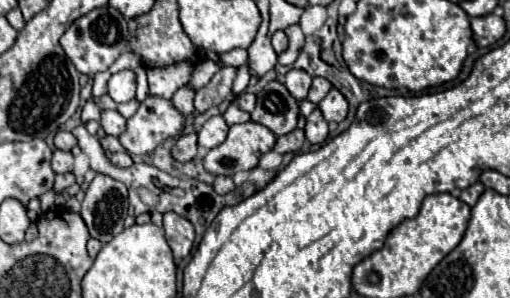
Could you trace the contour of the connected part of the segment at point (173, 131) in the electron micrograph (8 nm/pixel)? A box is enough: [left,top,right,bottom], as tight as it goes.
[119,96,185,154]

